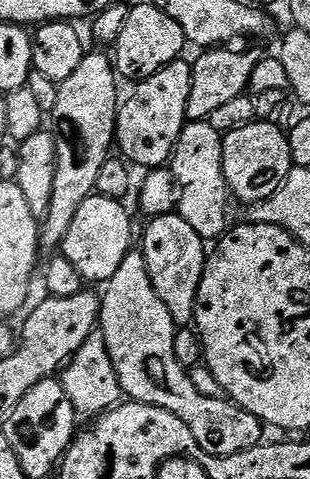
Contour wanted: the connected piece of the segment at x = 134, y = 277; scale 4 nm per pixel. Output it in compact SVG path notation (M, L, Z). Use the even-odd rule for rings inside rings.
M143 252L128 253L126 259L122 259L122 267L118 267L118 271L114 271L114 275L107 281L105 289L108 290L102 293L98 331L104 336L106 351L110 351L114 371L118 371L120 388L128 401L162 407L177 415L178 419L182 419L182 423L186 423L186 427L190 427L190 435L194 435L198 447L215 457L234 455L238 451L246 451L261 444L263 437L260 436L266 429L255 415L231 399L210 399L202 395L198 387L194 387L191 372L178 362L178 357L174 354L174 339L178 326L152 286Z

